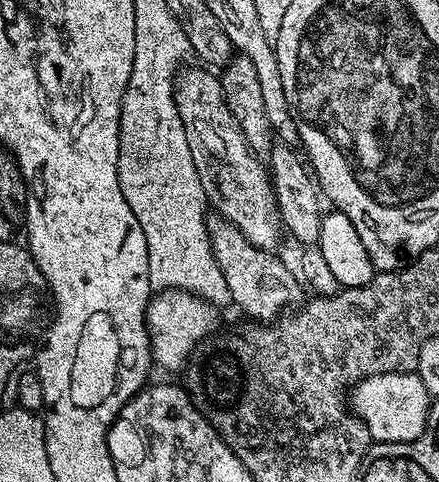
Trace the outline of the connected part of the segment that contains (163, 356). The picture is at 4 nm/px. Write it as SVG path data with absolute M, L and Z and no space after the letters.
M165 289L157 292L148 302L146 326L148 343L152 349L152 360L164 369L183 370L188 358L201 341L213 336L220 317L217 306L204 301L192 293L183 293L180 289Z

